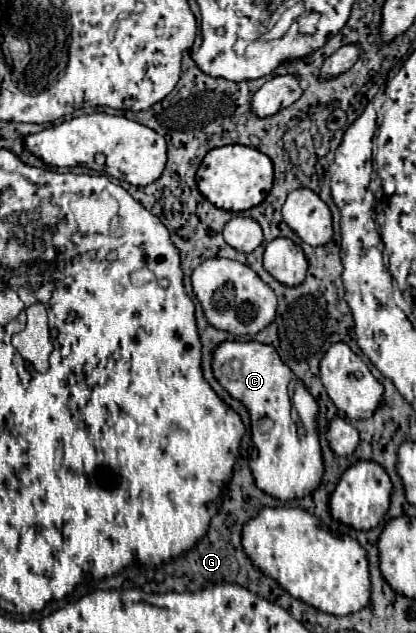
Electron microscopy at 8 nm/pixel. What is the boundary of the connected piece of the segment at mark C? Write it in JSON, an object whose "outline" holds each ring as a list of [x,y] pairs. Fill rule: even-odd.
{"outline":[[[221,342],[213,352],[211,368],[217,382],[249,412],[251,442],[257,448],[257,460],[249,460],[249,468],[253,472],[257,488],[277,500],[303,498],[305,494],[313,492],[323,476],[321,446],[315,434],[317,402],[305,390],[305,386],[301,386],[297,376],[281,362],[281,358],[277,358],[277,352],[271,346],[261,346],[259,342]]]}

